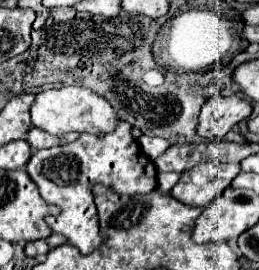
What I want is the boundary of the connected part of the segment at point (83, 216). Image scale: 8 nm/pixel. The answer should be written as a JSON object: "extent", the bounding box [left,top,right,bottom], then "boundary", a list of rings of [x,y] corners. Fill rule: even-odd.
{"extent":[26,119,156,253],"boundary":[[[118,119],[114,131],[102,135],[80,133],[80,137],[72,143],[56,145],[50,149],[38,149],[32,153],[26,165],[26,173],[38,185],[38,191],[44,201],[62,209],[62,213],[56,217],[48,215],[46,223],[54,233],[64,235],[70,245],[78,247],[80,253],[92,253],[102,243],[92,193],[94,185],[106,185],[118,195],[138,195],[156,189],[156,165],[154,161],[150,161],[150,157],[142,153],[138,141],[130,135],[130,127],[130,123]]]}

